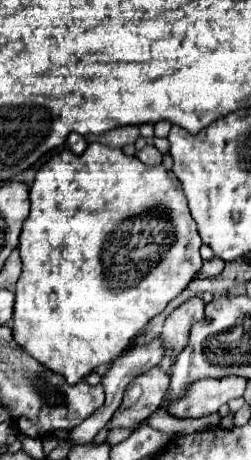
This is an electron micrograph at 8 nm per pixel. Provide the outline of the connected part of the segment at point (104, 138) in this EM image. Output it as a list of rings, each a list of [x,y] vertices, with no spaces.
[[[127,125],[127,127],[117,127],[115,131],[107,131],[103,135],[95,135],[95,141],[109,147],[123,147],[127,143],[135,143],[137,137],[139,137],[139,127]]]

